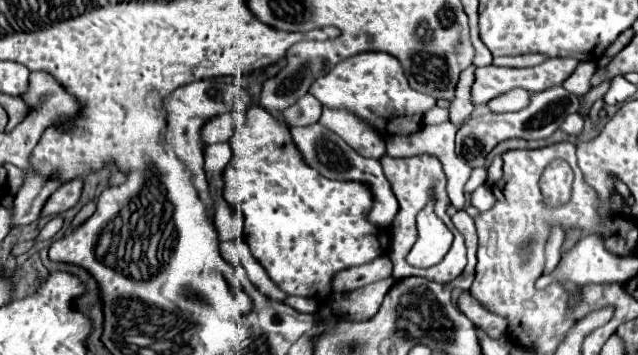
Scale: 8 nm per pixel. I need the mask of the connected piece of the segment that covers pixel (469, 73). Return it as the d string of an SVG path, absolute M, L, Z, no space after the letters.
M471 65L461 73L461 79L459 79L459 85L455 91L455 101L449 107L449 115L451 115L453 123L457 123L457 125L461 125L475 109L475 103L471 101L473 81L475 81L475 67Z

